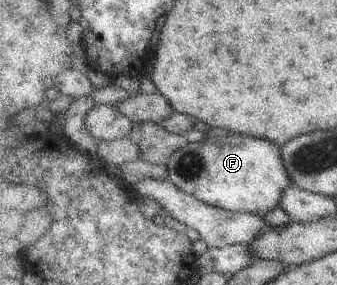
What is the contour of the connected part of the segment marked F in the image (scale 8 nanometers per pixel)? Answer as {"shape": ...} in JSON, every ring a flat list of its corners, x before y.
{"shape":[[230,135,188,144,167,164,169,175,180,190,213,206,235,212,266,215,281,207,282,198,293,183,282,147,248,135]]}

